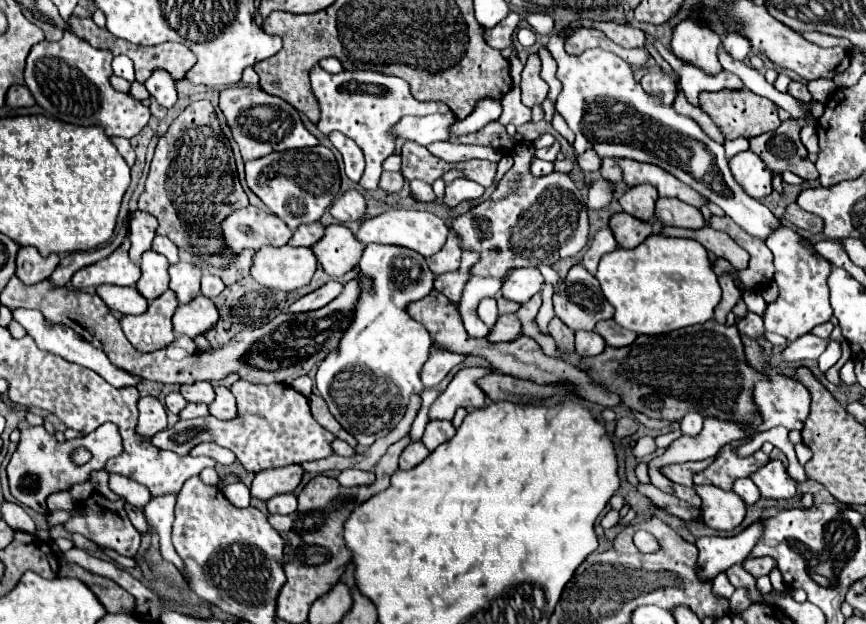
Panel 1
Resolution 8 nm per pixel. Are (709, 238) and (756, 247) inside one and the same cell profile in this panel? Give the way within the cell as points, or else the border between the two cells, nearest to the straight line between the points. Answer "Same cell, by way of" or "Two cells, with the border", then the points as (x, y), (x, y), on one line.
Two cells, with the border (708, 224), (710, 224), (712, 229), (727, 233), (742, 249), (745, 249), (750, 254), (748, 268), (743, 271), (735, 270)

